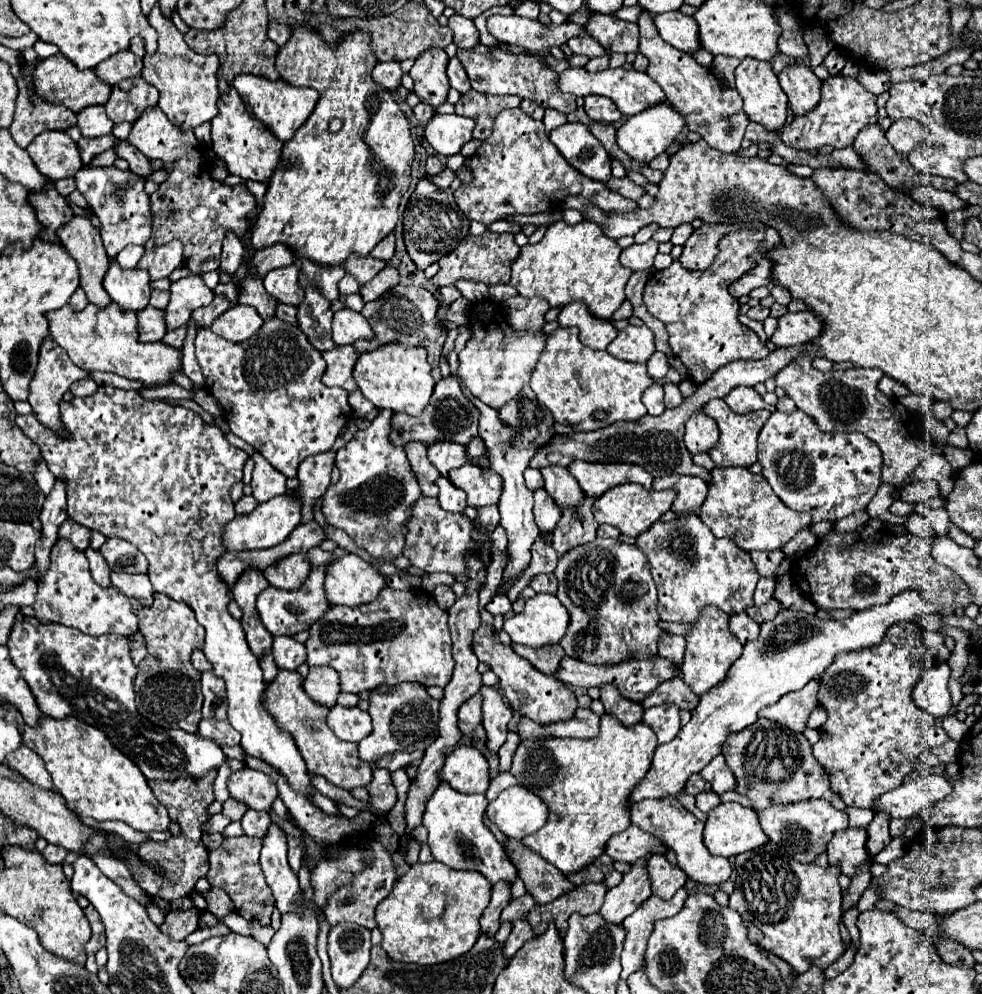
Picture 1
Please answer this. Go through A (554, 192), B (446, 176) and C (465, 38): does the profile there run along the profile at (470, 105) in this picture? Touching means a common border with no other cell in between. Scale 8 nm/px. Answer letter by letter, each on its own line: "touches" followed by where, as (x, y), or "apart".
A: touches (495, 116)
B: apart
C: apart

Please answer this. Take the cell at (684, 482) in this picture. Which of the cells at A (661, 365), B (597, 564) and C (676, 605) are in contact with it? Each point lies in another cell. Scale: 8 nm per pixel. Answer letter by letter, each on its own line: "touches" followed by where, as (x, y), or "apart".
A: apart
B: apart
C: touches (686, 517)

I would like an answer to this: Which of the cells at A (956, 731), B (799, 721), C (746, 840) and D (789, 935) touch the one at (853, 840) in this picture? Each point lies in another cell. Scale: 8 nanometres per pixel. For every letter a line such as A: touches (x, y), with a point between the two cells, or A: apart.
A: apart
B: apart
C: apart
D: touches (836, 866)

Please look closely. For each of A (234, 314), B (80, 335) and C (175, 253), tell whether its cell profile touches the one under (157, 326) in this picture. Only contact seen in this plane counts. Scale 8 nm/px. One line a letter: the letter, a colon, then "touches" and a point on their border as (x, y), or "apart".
A: apart
B: touches (138, 333)
C: apart

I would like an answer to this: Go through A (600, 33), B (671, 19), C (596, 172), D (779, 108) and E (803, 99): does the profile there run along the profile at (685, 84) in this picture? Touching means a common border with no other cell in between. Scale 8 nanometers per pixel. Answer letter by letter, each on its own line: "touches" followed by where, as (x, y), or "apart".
A: touches (638, 35)
B: touches (665, 40)
C: apart
D: touches (742, 103)
E: apart

